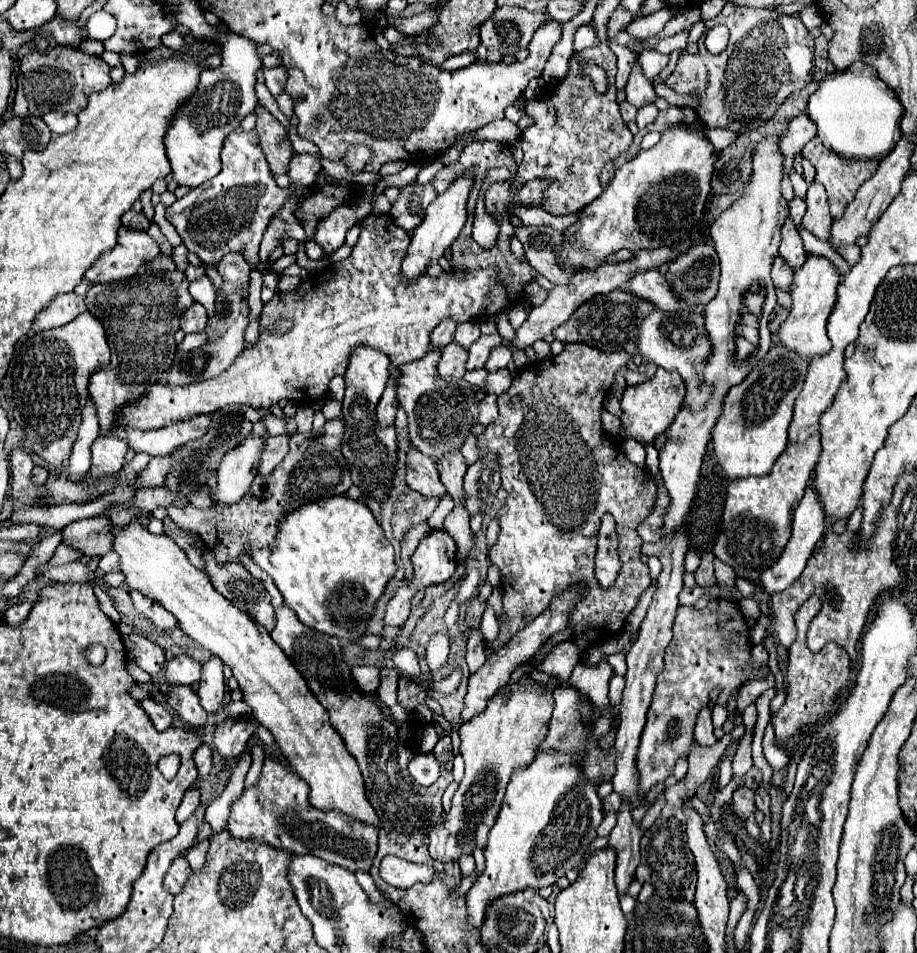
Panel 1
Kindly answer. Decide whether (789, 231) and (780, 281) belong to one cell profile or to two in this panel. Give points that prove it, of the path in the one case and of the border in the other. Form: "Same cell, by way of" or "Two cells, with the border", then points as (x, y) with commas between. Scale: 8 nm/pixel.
Two cells, with the border (778, 255), (784, 258), (784, 260), (786, 260), (786, 262), (788, 262), (788, 264), (793, 269), (795, 269)

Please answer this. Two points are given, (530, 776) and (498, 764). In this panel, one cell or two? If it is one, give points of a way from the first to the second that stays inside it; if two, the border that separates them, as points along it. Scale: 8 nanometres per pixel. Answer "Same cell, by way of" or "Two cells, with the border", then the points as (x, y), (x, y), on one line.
Two cells, with the border (487, 845), (488, 834), (496, 823), (496, 818), (498, 817), (512, 774), (519, 769), (529, 766), (534, 761), (534, 758), (536, 758), (537, 753)

